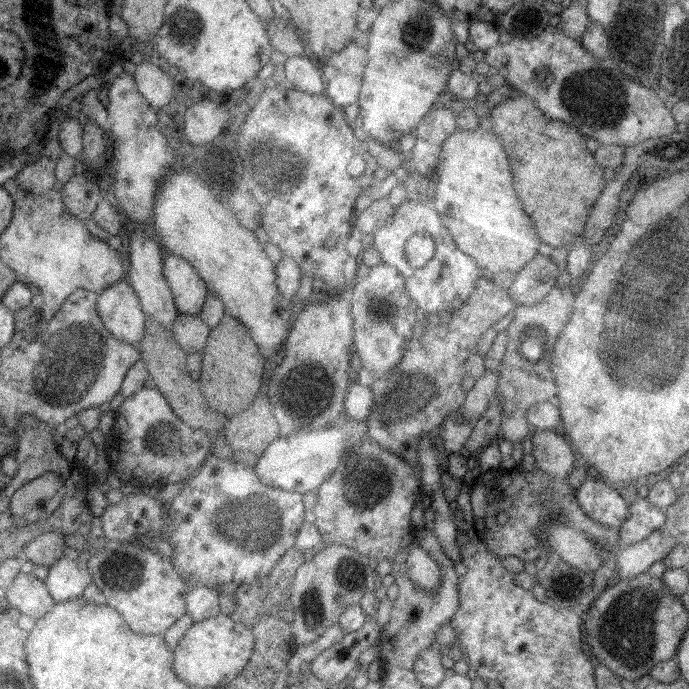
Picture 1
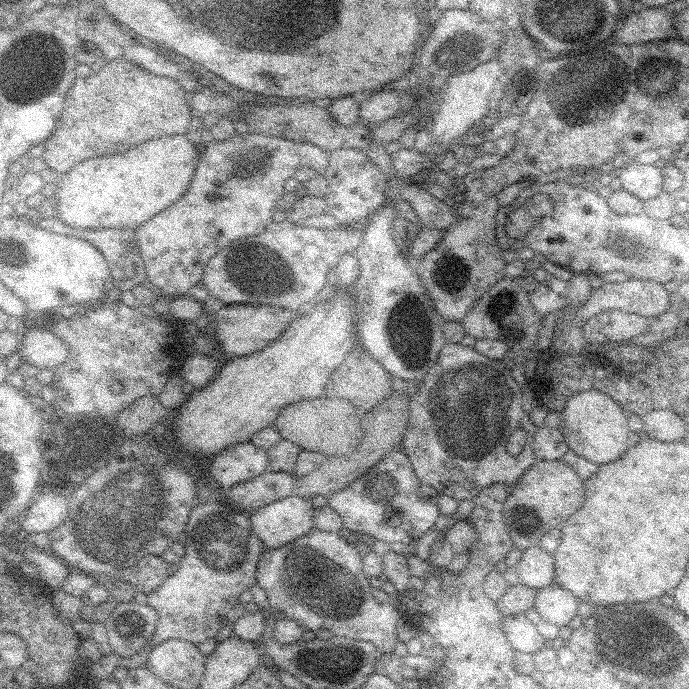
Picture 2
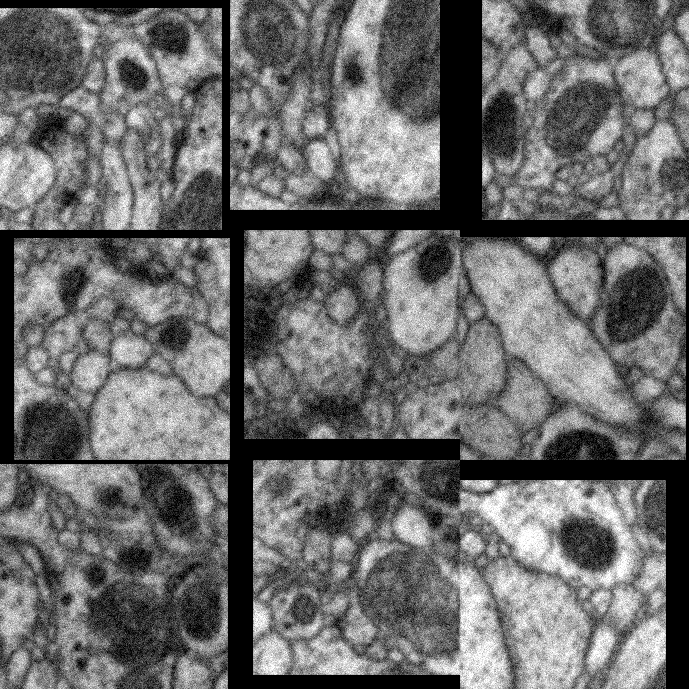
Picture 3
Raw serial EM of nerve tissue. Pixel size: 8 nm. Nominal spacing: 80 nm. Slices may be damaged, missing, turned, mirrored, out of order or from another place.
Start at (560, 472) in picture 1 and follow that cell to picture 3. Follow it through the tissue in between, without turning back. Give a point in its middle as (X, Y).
(317, 155)

